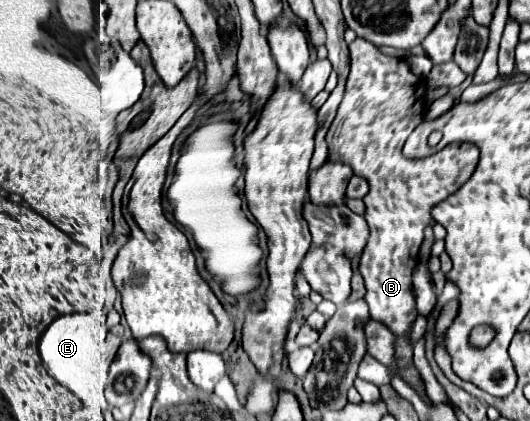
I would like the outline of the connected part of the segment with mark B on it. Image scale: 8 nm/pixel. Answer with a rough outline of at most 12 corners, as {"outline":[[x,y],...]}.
{"outline":[[356,38],[328,160],[370,184],[370,316],[412,362],[412,272],[432,206],[476,170],[454,142],[410,160],[426,80]]}

